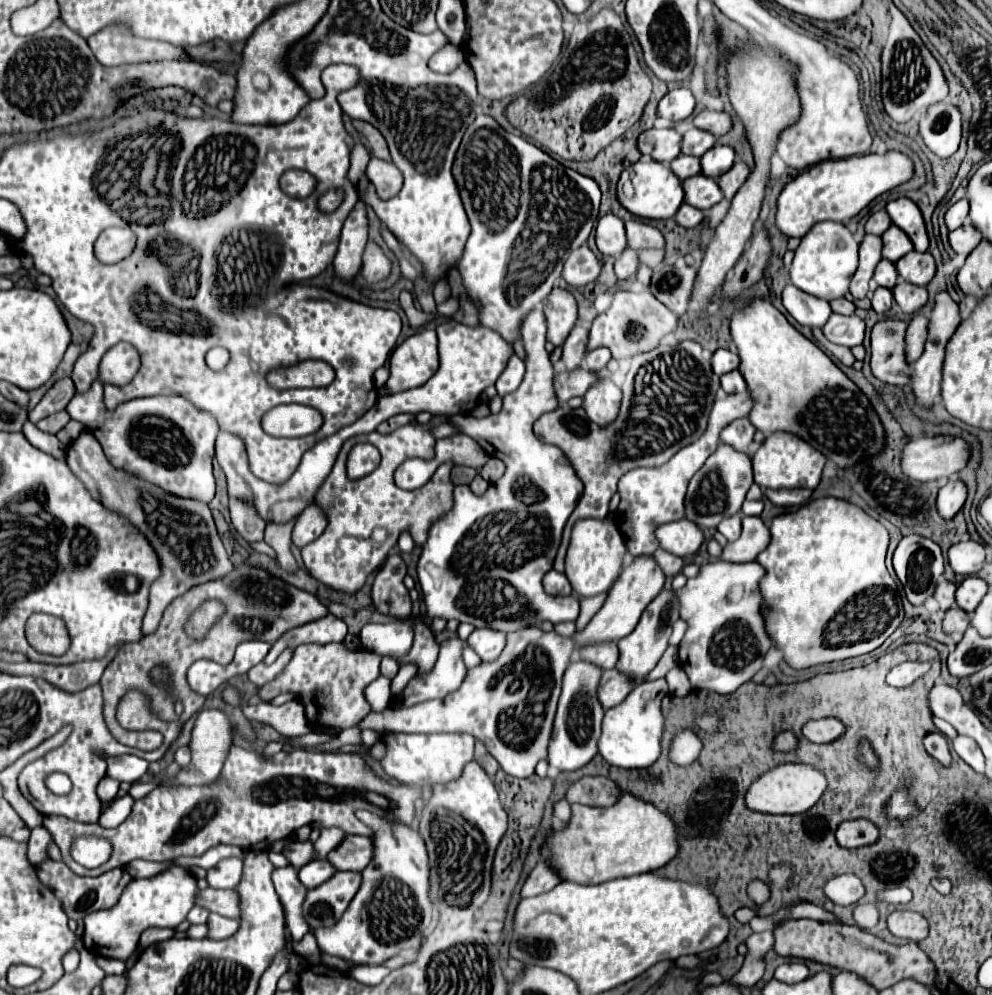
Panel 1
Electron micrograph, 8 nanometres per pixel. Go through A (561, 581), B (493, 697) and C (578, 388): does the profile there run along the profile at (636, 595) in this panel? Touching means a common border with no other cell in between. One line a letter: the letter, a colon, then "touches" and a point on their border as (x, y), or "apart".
A: apart
B: touches (573, 645)
C: apart

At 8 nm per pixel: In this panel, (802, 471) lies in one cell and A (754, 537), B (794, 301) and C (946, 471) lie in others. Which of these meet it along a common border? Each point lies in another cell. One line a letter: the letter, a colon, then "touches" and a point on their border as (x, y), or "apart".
A: apart
B: apart
C: apart

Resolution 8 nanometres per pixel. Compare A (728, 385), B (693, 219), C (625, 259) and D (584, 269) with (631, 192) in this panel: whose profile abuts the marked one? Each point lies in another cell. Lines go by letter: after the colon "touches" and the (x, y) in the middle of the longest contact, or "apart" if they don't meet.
A: apart
B: touches (678, 209)
C: apart
D: apart

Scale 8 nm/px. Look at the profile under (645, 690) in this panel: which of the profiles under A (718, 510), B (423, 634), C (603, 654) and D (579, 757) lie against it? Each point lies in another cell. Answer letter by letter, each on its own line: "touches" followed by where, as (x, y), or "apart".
A: apart
B: apart
C: apart
D: touches (601, 731)

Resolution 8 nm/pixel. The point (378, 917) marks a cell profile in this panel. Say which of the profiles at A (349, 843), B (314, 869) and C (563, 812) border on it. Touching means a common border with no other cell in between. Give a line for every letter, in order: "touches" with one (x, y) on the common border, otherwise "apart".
A: touches (373, 855)
B: apart
C: apart

